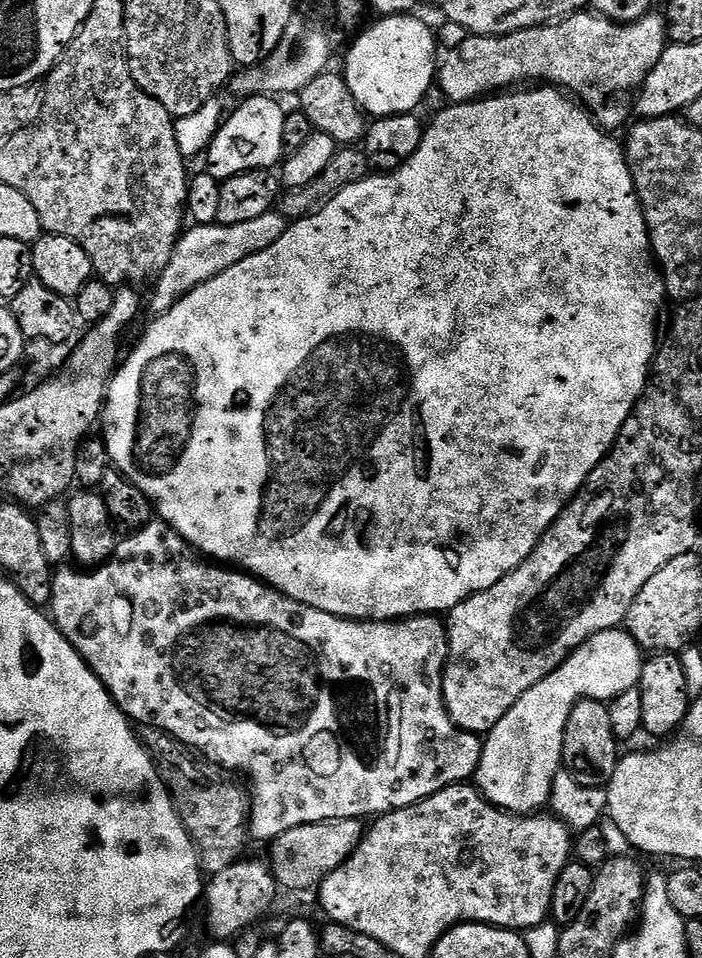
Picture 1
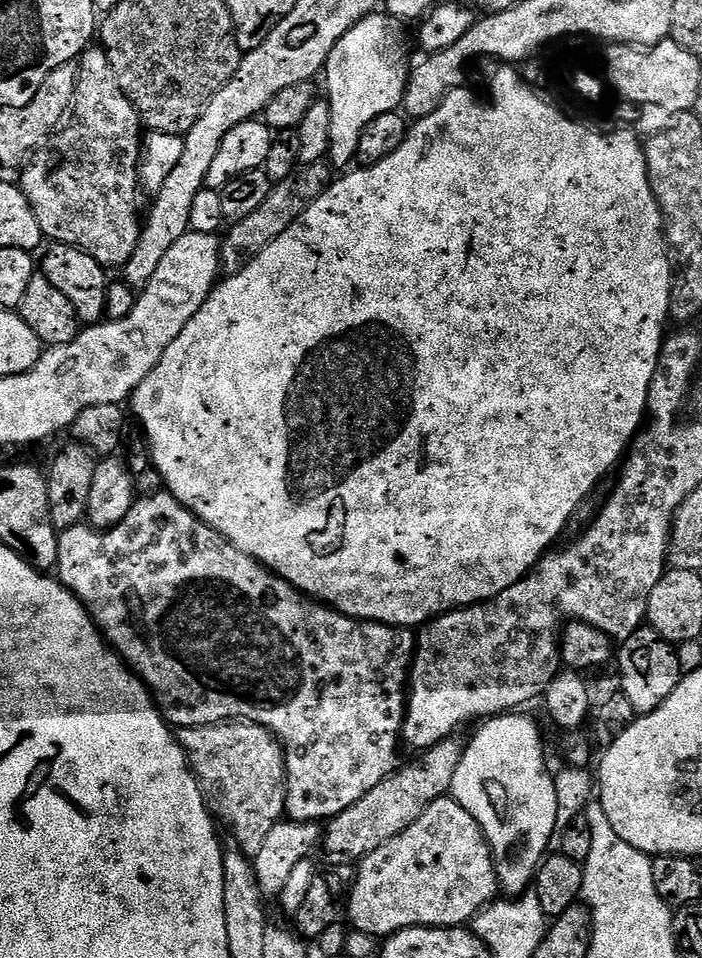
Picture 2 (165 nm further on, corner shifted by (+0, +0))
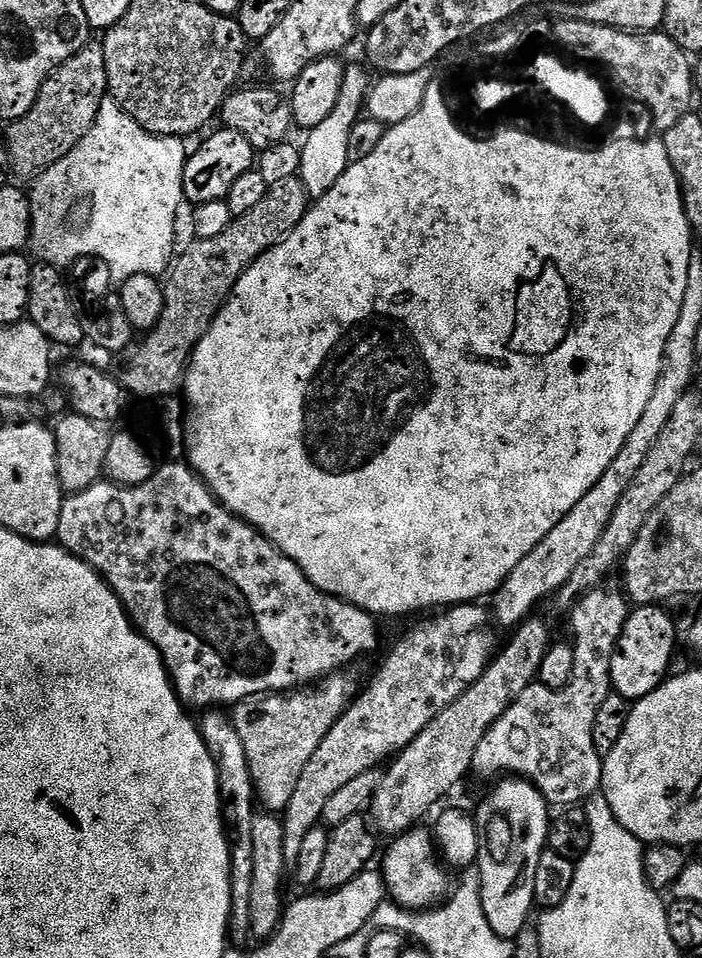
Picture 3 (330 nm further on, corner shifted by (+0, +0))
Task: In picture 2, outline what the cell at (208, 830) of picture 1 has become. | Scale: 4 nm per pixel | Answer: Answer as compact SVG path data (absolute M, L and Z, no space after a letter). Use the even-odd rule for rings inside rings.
M239 718L181 728L178 739L213 817L223 827L225 824L233 828L235 843L248 857L254 858L262 850L270 830L286 816L288 766L283 743L263 725Z

